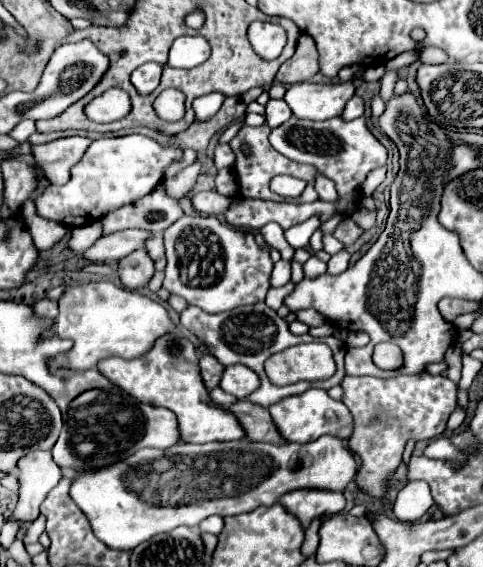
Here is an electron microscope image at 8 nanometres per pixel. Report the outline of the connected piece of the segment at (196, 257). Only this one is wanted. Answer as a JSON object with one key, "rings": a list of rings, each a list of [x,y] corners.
{"rings":[[[184,215],[164,231],[164,249],[168,259],[164,287],[206,313],[222,313],[240,305],[252,305],[266,299],[266,293],[270,289],[270,273],[274,265],[270,261],[270,253],[256,245],[252,233],[224,225],[216,217]]]}

